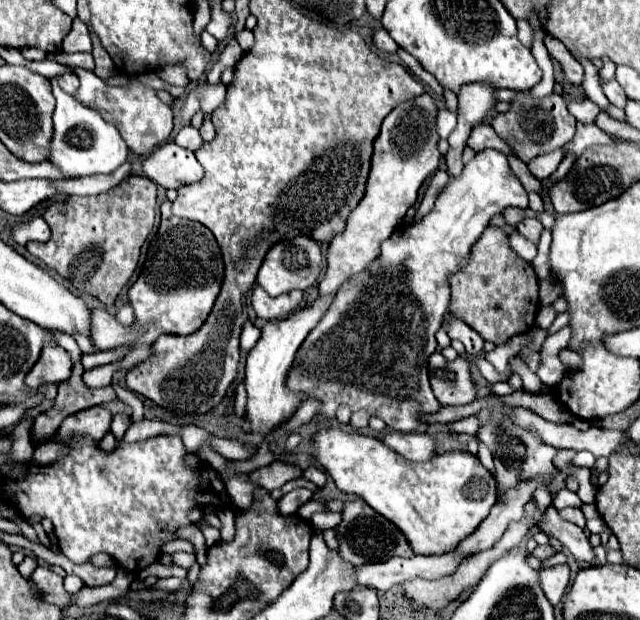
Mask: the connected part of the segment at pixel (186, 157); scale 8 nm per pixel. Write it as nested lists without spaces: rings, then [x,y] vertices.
[[[168,142],[156,148],[142,164],[142,172],[152,182],[164,188],[180,188],[198,182],[204,176],[204,168],[196,162],[194,152]]]

